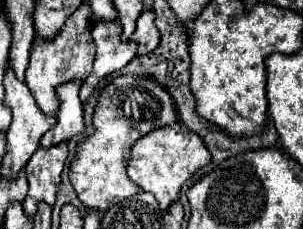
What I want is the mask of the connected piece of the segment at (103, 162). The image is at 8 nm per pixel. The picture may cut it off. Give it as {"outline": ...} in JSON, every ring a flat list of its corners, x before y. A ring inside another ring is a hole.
{"outline":[[120,75,104,87,94,113,94,135,86,137,78,145,78,153,70,163,70,181,78,199,98,211,106,211,118,201,124,201,138,193,138,185,128,177,126,163,134,143,150,131,166,125,176,125,178,113,172,97,156,81,140,75],[136,105,136,111,132,109]]}

